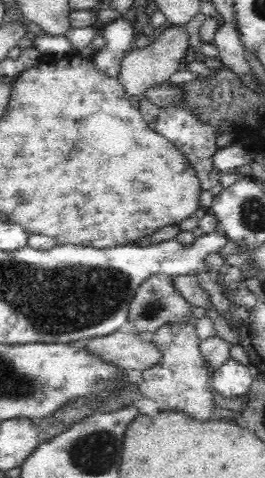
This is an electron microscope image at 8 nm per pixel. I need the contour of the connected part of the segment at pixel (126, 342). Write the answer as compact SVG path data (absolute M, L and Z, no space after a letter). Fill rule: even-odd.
M115 331L110 335L92 336L77 344L88 348L90 353L100 356L100 359L109 364L116 364L125 371L150 369L160 361L161 353L152 344L148 337L139 334Z

